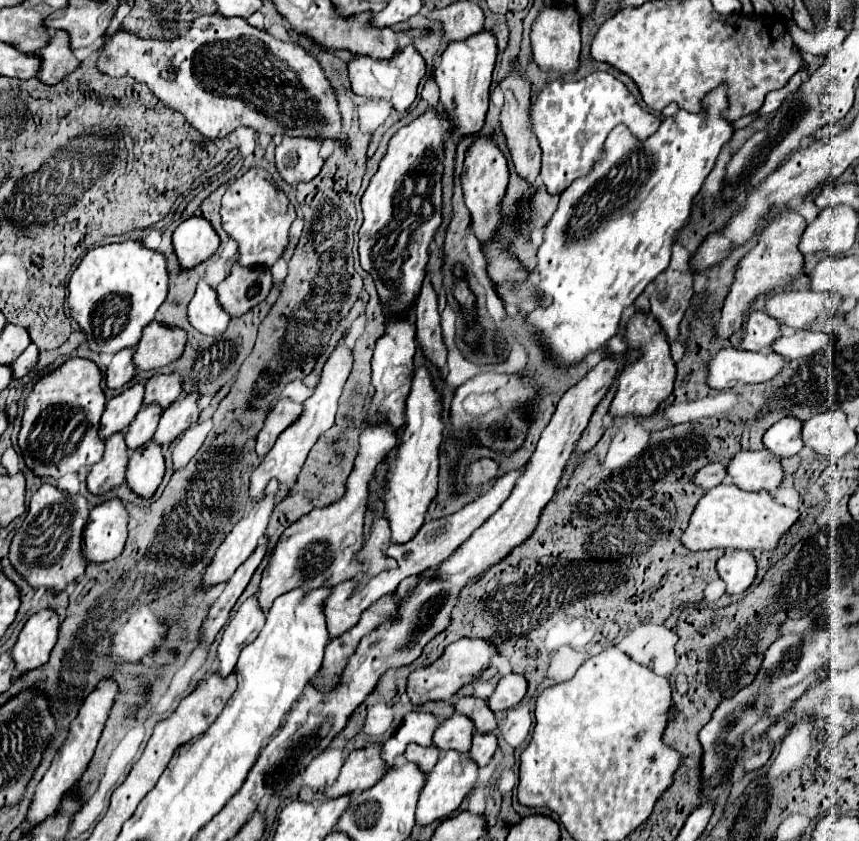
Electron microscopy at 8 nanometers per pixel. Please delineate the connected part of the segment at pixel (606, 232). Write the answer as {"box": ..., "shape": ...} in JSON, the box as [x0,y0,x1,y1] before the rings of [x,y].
{"box":[524,85,734,367],"shape":[[[718,85],[718,89],[712,89],[706,99],[702,101],[702,109],[698,113],[690,113],[690,111],[678,111],[676,115],[672,117],[666,117],[660,125],[660,129],[650,135],[644,143],[638,143],[634,141],[634,137],[630,137],[630,131],[624,127],[624,125],[618,125],[618,129],[614,129],[614,133],[610,133],[610,137],[606,139],[606,153],[604,157],[594,165],[594,169],[586,175],[586,177],[580,177],[576,179],[562,195],[560,195],[560,203],[558,203],[558,209],[556,213],[552,215],[550,223],[546,225],[546,233],[544,233],[544,241],[538,249],[538,285],[536,285],[536,293],[540,299],[544,297],[550,297],[552,303],[548,307],[542,307],[538,305],[532,313],[528,313],[524,317],[524,323],[530,325],[534,331],[536,331],[536,337],[538,337],[538,343],[542,345],[544,353],[546,353],[546,359],[550,365],[554,367],[574,367],[578,365],[580,361],[584,361],[584,357],[588,353],[594,353],[598,349],[602,349],[606,345],[606,341],[616,333],[618,329],[618,323],[620,323],[620,317],[622,317],[622,311],[626,307],[630,307],[636,297],[646,289],[646,285],[656,279],[670,263],[670,245],[674,241],[674,233],[678,229],[682,229],[686,225],[686,221],[690,219],[690,207],[692,207],[692,199],[698,195],[704,179],[708,177],[708,173],[712,171],[714,163],[716,163],[716,157],[720,155],[724,143],[730,141],[732,133],[734,133],[734,127],[732,127],[732,121],[726,121],[722,115],[726,111],[726,105],[730,105],[726,101],[726,85]]]}

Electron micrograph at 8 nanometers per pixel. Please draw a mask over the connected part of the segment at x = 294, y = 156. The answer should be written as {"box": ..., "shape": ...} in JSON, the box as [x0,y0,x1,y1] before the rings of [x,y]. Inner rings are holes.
{"box":[276,137,324,185],"shape":[[[284,137],[276,147],[276,167],[282,179],[290,185],[314,179],[324,165],[320,157],[322,143],[320,137]]]}

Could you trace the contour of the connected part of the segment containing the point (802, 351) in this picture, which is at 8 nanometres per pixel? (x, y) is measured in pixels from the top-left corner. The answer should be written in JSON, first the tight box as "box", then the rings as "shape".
{"box":[772,331,836,359],"shape":[[[794,331],[790,335],[782,335],[778,341],[772,343],[772,349],[786,359],[798,359],[808,357],[810,353],[816,353],[818,349],[826,347],[828,343],[836,341],[834,335],[828,333],[814,333],[814,331]]]}

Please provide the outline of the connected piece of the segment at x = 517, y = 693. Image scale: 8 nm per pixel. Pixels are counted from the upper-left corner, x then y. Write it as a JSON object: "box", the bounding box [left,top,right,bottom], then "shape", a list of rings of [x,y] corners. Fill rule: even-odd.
{"box":[488,673,528,713],"shape":[[[508,673],[496,685],[496,691],[490,695],[488,705],[494,713],[506,711],[506,709],[518,705],[522,701],[522,697],[526,695],[526,691],[528,691],[526,677],[522,677],[518,673]]]}

